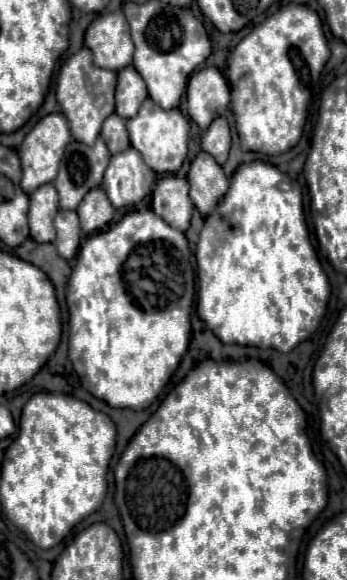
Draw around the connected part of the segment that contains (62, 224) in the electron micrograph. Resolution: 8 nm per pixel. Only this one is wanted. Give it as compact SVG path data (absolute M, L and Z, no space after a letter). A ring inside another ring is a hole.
M58 211L56 219L54 219L54 227L56 227L56 249L58 255L64 259L74 259L78 245L80 245L80 223L78 223L78 215L76 211Z

